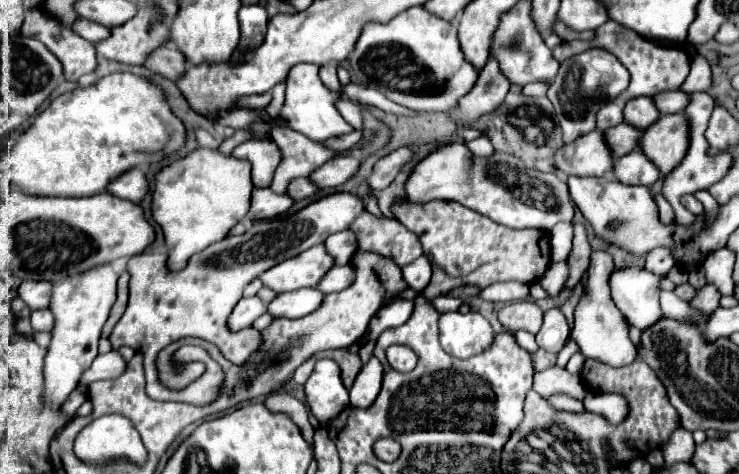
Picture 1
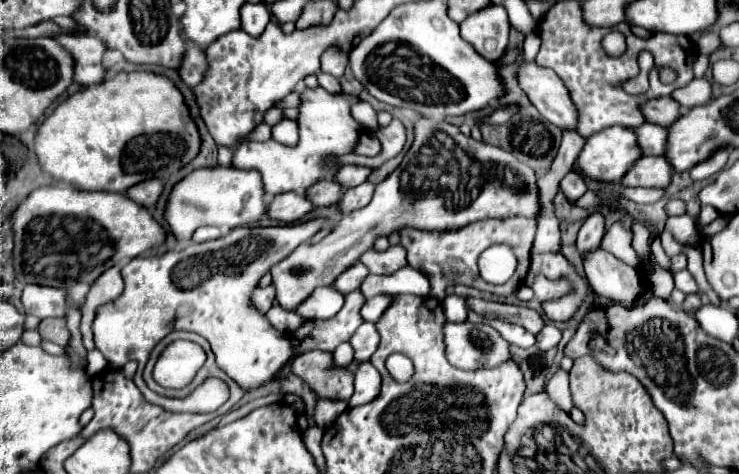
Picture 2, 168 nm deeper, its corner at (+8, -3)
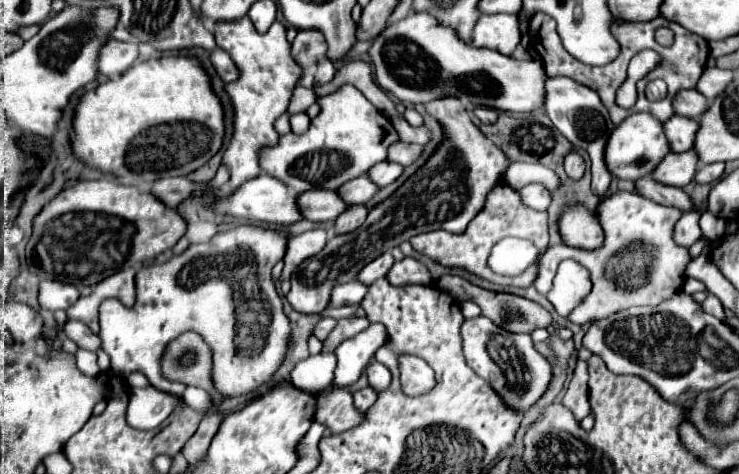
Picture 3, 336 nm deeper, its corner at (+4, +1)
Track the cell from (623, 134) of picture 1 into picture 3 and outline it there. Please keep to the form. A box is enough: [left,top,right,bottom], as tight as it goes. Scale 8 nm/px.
[664,116,698,152]

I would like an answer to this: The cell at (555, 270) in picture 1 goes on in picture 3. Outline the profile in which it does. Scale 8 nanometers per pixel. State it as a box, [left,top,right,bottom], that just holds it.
[520,190,692,324]

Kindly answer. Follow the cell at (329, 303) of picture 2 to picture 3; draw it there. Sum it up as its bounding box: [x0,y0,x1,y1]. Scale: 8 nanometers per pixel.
[332,280,368,306]

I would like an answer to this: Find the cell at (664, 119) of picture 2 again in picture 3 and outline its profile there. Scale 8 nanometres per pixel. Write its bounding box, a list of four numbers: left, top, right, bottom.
[674,90,710,120]

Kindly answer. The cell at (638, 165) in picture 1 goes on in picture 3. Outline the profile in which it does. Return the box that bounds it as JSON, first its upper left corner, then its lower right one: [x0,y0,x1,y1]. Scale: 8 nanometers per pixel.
[652,150,698,188]

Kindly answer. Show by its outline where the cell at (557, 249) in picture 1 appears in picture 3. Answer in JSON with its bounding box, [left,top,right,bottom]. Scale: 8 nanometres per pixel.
[548,261,590,317]

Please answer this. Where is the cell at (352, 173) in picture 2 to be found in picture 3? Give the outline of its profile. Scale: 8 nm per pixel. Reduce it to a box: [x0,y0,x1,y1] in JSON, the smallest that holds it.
[368,162,404,188]

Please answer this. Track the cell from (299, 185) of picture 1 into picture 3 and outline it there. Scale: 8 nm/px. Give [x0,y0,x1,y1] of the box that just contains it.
[338,176,378,204]

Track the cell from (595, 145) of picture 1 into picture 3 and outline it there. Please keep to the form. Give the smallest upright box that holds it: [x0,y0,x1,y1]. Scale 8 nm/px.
[606,112,670,180]

